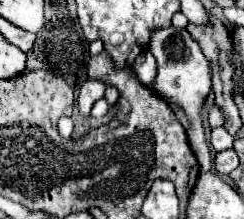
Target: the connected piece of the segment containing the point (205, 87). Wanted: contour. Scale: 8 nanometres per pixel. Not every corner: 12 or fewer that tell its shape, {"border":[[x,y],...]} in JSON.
{"border":[[153,28],[155,92],[191,118],[189,142],[211,170],[201,106],[211,70],[187,30]]}

